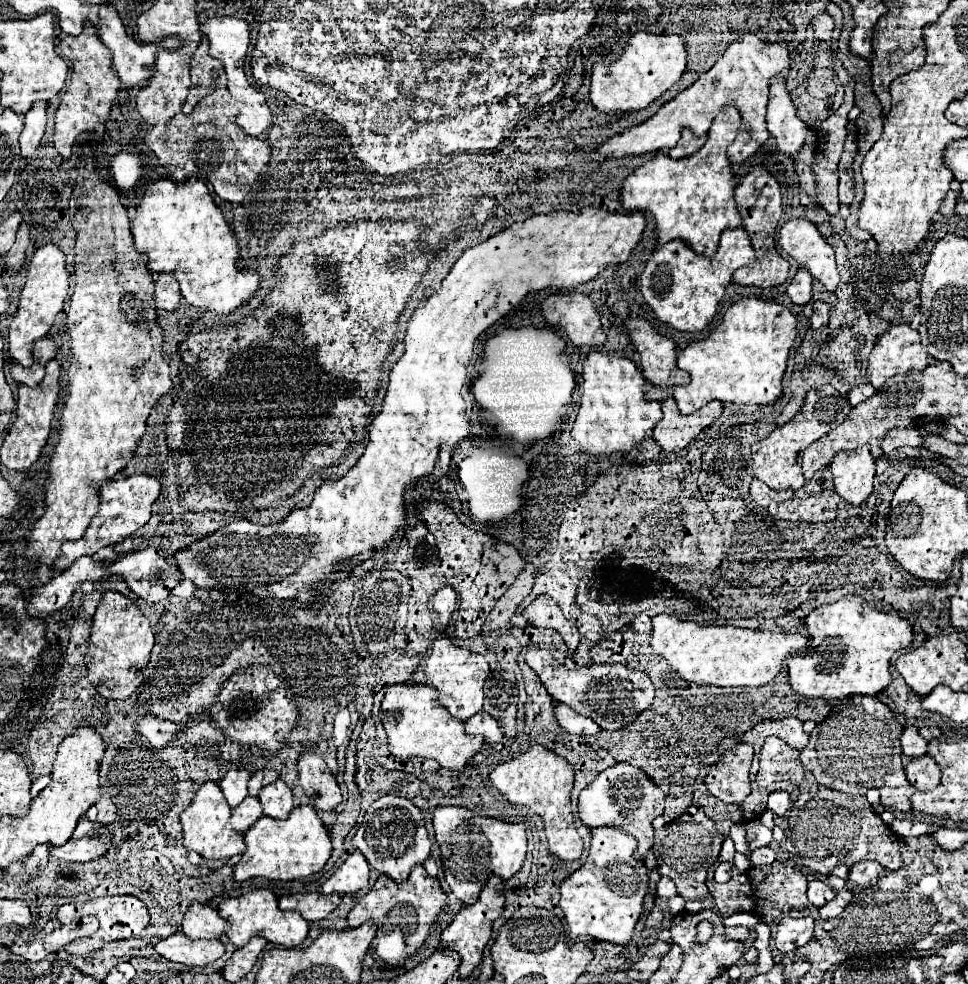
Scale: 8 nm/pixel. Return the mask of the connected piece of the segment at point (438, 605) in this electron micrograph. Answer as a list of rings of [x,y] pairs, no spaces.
[[[442,587],[434,599],[434,609],[438,611],[438,629],[442,631],[446,627],[446,623],[450,621],[450,613],[454,611],[454,605],[456,605],[456,591],[452,587]]]

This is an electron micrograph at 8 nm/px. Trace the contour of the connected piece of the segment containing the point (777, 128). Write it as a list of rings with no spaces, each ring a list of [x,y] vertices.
[[[782,75],[774,77],[770,83],[766,123],[768,123],[770,135],[776,139],[778,149],[786,157],[796,159],[804,145],[808,127],[796,117],[796,109],[790,101],[790,95],[786,91],[786,83],[784,83]]]

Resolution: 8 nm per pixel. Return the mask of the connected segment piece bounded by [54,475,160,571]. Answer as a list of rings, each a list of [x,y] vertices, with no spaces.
[[[134,475],[134,477],[126,477],[126,479],[120,477],[120,479],[112,479],[106,485],[102,485],[98,513],[92,517],[92,523],[88,525],[84,537],[80,541],[64,543],[61,555],[54,561],[54,567],[62,571],[62,569],[70,567],[78,557],[94,555],[98,549],[120,543],[122,539],[134,535],[138,527],[148,523],[150,507],[158,499],[158,495],[160,495],[160,481],[150,475]]]

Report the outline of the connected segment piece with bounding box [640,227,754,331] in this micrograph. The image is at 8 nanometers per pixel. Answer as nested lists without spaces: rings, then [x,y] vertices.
[[[742,227],[726,229],[720,235],[720,245],[714,257],[702,257],[690,251],[686,243],[672,241],[658,247],[646,261],[640,277],[640,291],[660,321],[678,331],[702,331],[712,321],[732,273],[750,263],[754,263],[754,247]]]

